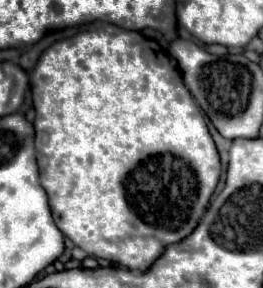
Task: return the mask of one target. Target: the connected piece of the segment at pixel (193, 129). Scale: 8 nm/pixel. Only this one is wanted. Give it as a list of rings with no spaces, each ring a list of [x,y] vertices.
[[[105,25],[95,31],[83,31],[71,39],[53,43],[39,59],[35,67],[35,77],[31,77],[31,85],[35,87],[35,129],[37,129],[37,165],[39,165],[39,177],[41,185],[49,195],[49,207],[53,213],[53,219],[57,227],[63,231],[65,237],[69,237],[77,247],[87,251],[93,257],[109,259],[113,265],[147,271],[153,261],[161,255],[161,251],[135,251],[137,247],[131,247],[131,239],[147,239],[155,237],[161,245],[171,245],[177,241],[183,241],[193,233],[197,227],[221,175],[221,161],[217,147],[213,143],[213,137],[207,129],[207,123],[203,119],[201,109],[197,107],[195,99],[189,95],[181,73],[173,64],[167,52],[153,39],[147,38],[141,32],[127,31],[117,25]]]

